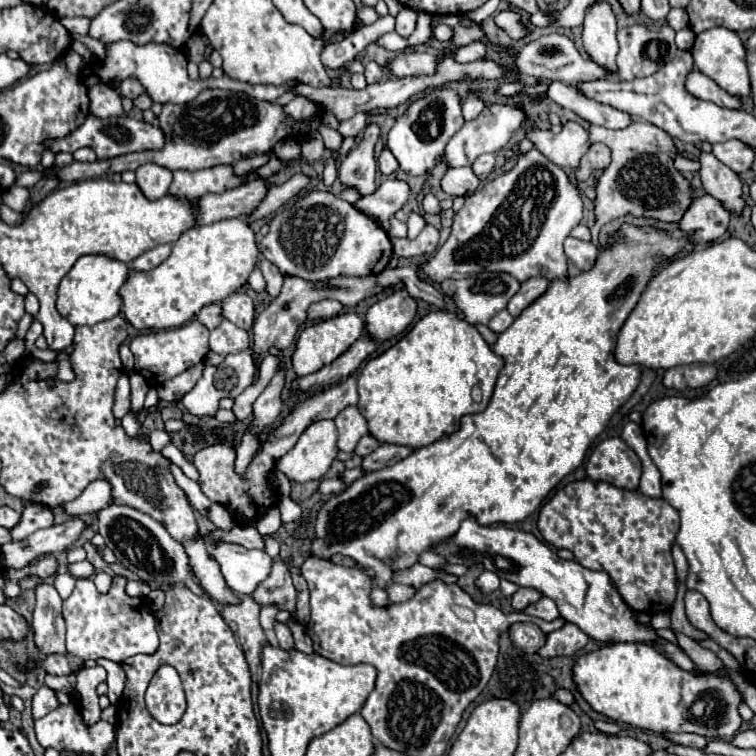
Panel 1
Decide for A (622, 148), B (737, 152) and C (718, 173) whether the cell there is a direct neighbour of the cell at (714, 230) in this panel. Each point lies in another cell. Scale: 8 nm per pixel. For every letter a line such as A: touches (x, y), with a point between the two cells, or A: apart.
A: touches (686, 209)
B: apart
C: touches (718, 202)

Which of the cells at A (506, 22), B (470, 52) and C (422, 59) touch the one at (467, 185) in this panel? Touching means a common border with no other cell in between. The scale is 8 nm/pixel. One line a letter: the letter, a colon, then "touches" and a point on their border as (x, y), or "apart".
A: apart
B: apart
C: apart

